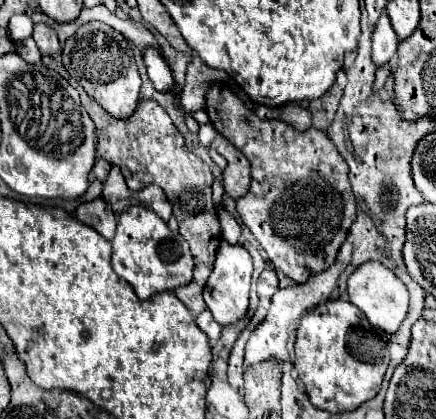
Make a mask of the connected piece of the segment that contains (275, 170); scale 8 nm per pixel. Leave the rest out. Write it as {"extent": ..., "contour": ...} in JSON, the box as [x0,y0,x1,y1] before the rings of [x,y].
{"extent":[205,82,355,284],"contour":[[[217,82],[207,88],[205,100],[205,110],[213,128],[251,160],[251,188],[247,196],[237,200],[237,212],[243,224],[251,230],[261,248],[267,252],[271,264],[299,284],[307,282],[309,276],[329,268],[337,256],[339,246],[347,238],[349,226],[355,220],[355,198],[347,178],[349,168],[339,156],[335,144],[323,130],[309,128],[307,132],[295,132],[291,124],[283,124],[281,120],[257,118],[235,94],[223,90],[223,86]]]}

